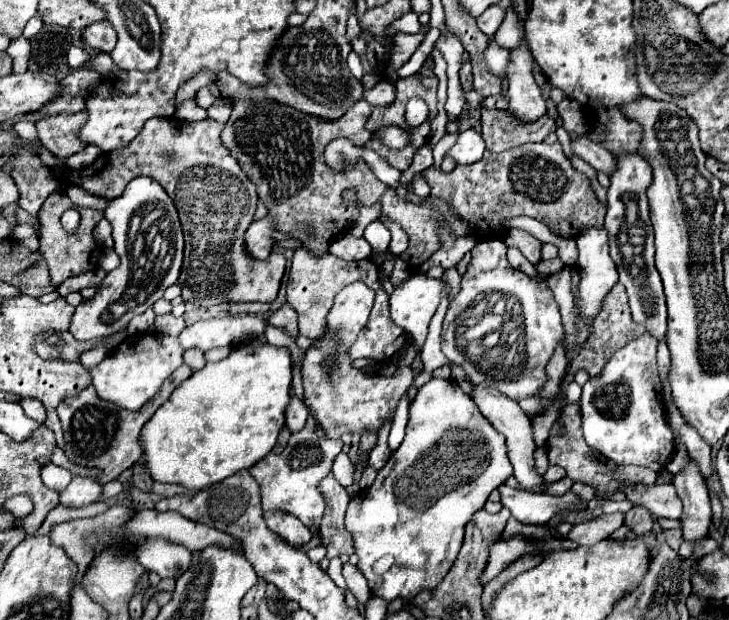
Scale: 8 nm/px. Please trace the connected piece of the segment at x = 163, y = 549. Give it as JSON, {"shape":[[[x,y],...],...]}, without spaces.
{"shape":[[[155,541],[143,543],[143,547],[135,551],[135,557],[139,559],[139,563],[143,563],[147,571],[155,571],[161,577],[179,577],[189,567],[191,551],[175,543]]]}

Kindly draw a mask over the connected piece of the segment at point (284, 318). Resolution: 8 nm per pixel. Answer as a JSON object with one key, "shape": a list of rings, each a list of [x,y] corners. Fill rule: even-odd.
{"shape":[[[287,301],[281,305],[281,309],[277,309],[269,315],[269,323],[275,327],[289,329],[291,337],[297,337],[297,311]]]}

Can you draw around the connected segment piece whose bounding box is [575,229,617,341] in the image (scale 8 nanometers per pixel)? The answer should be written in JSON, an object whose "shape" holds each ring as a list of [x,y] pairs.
{"shape":[[[605,229],[601,231],[583,231],[583,235],[579,235],[577,239],[577,249],[579,249],[579,261],[577,267],[581,271],[581,283],[579,283],[579,299],[577,299],[577,327],[579,327],[579,339],[587,339],[589,337],[589,321],[593,319],[593,315],[599,311],[603,297],[607,295],[607,291],[617,283],[617,267],[613,263],[613,259],[609,257],[607,251],[607,233]]]}

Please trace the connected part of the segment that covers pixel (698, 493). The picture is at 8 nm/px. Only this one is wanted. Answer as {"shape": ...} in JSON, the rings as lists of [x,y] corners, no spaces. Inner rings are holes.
{"shape":[[[689,457],[685,469],[675,473],[673,485],[683,501],[683,539],[697,541],[707,537],[711,523],[711,503],[699,463]]]}

